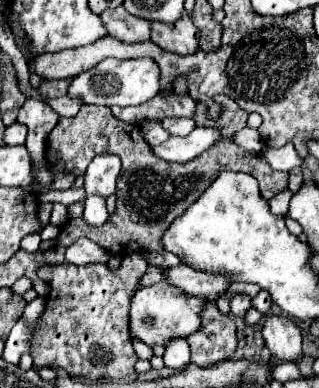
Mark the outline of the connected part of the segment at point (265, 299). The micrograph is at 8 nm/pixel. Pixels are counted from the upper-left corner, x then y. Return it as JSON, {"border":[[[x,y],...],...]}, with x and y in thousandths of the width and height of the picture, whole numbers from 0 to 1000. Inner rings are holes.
{"border":[[[815,747],[815,758],[803,768],[790,768],[790,789],[815,804],[815,809],[840,809],[846,804],[846,789],[853,789],[853,773],[846,773],[846,758],[834,747]]]}

